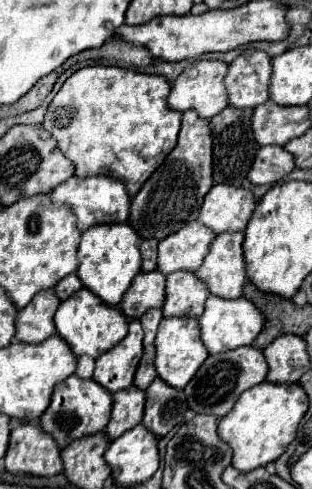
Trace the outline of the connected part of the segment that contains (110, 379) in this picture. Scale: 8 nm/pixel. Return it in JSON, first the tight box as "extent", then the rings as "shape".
{"extent":[93,320,143,392],"shape":[[[135,320],[129,324],[129,334],[111,350],[97,358],[93,380],[109,392],[125,390],[133,384],[137,364],[143,356],[143,330]]]}

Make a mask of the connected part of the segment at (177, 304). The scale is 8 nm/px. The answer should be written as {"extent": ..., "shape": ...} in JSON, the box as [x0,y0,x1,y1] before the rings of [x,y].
{"extent":[163,270,209,318],"shape":[[[179,270],[167,276],[167,300],[163,304],[165,316],[195,316],[199,318],[205,310],[209,290],[205,282],[189,270]]]}

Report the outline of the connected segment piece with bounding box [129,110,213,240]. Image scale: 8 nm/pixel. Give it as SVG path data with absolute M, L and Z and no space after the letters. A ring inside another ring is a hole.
M195 110L183 112L179 142L165 158L165 162L149 176L141 190L133 196L133 210L129 224L141 238L163 240L171 232L197 220L201 202L213 186L213 140L209 120L199 118Z

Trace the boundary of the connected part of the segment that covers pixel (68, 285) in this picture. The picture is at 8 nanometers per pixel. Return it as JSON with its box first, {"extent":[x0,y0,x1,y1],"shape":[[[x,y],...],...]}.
{"extent":[57,272,83,300],"shape":[[[73,272],[73,274],[65,276],[65,278],[57,284],[57,296],[59,296],[61,300],[65,300],[65,298],[69,298],[71,294],[75,294],[81,286],[83,286],[83,284],[81,284],[77,272]]]}

